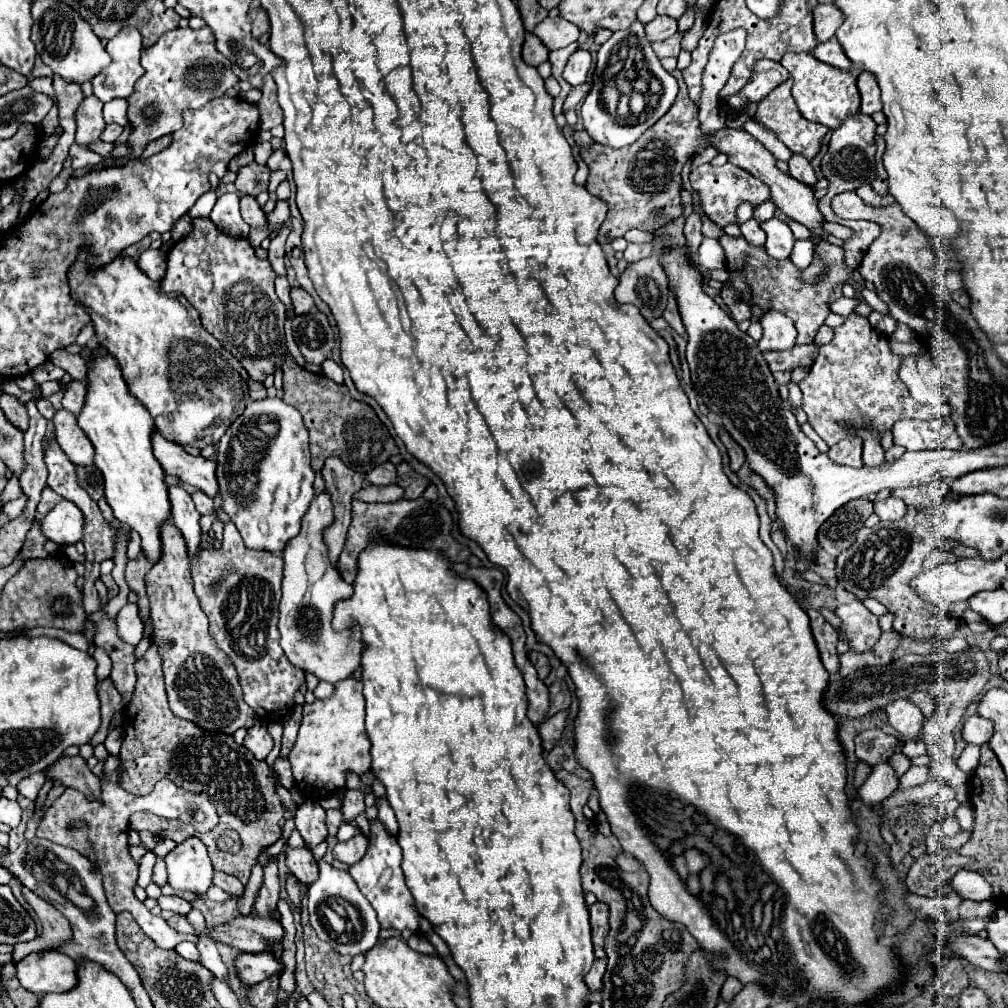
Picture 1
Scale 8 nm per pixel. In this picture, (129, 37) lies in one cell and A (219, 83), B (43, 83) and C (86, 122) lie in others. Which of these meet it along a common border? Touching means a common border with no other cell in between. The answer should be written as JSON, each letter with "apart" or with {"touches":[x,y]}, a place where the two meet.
{"A":{"touches":[142,73]},"B":"apart","C":{"touches":[98,98]}}

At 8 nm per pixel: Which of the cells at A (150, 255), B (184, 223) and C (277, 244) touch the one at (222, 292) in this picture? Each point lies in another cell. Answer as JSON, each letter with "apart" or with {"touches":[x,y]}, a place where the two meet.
{"A":{"touches":[166,266]},"B":{"touches":[188,233]},"C":{"touches":[271,267]}}

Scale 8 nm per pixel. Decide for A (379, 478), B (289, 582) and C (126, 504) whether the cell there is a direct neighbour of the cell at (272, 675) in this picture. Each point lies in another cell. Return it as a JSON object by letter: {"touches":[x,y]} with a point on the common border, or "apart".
{"A":"apart","B":{"touches":[278,621]},"C":{"touches":[197,558]}}

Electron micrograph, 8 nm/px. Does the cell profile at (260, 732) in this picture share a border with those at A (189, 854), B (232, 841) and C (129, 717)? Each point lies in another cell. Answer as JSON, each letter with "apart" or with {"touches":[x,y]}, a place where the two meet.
{"A":"apart","B":"apart","C":{"touches":[252,753]}}

